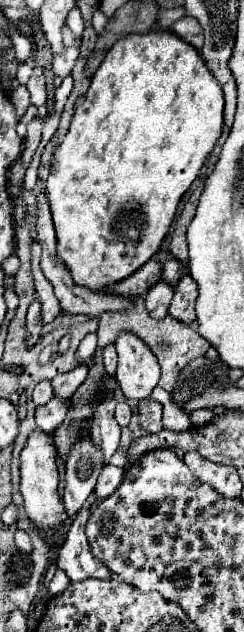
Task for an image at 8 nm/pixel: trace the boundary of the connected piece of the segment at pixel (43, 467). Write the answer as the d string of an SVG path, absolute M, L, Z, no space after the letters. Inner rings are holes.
M33 430L25 442L25 448L21 450L19 456L19 470L21 470L21 496L25 498L25 512L29 514L29 518L37 524L37 528L41 528L49 538L55 536L57 528L65 522L65 510L63 510L63 502L59 498L57 492L57 484L59 484L59 472L57 472L57 450L53 446L53 440L49 434L45 434L43 430Z

